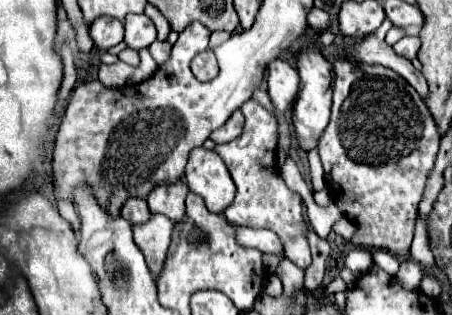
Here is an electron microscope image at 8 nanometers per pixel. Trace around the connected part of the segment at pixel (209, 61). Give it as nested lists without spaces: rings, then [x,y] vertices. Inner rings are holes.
[[[212,51],[202,52],[192,60],[192,74],[200,82],[208,82],[218,76],[218,62],[216,62],[216,56]]]

